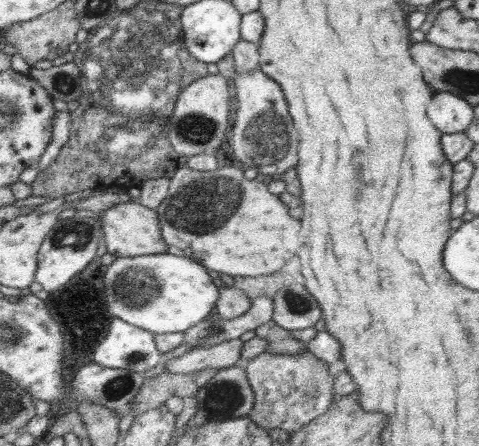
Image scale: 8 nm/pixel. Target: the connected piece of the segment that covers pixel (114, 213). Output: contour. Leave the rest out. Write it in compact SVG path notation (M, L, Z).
M138 201L117 202L97 215L107 250L116 258L167 253L167 244L161 238L158 213Z

